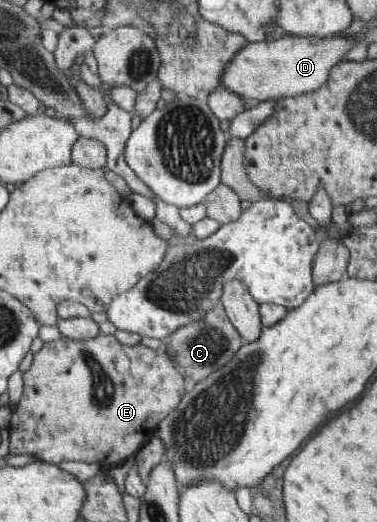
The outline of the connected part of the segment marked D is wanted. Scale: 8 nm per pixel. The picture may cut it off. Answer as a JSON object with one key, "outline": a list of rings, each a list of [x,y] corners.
{"outline":[[[285,36],[269,43],[265,42],[251,42],[246,45],[246,48],[227,64],[226,72],[222,73],[222,88],[227,88],[237,95],[241,95],[243,99],[252,102],[264,102],[269,100],[276,100],[280,97],[295,97],[301,94],[308,93],[317,88],[322,88],[329,80],[329,74],[333,70],[335,64],[339,60],[345,59],[345,51],[348,51],[352,45],[356,43],[353,37],[298,37]]]}

